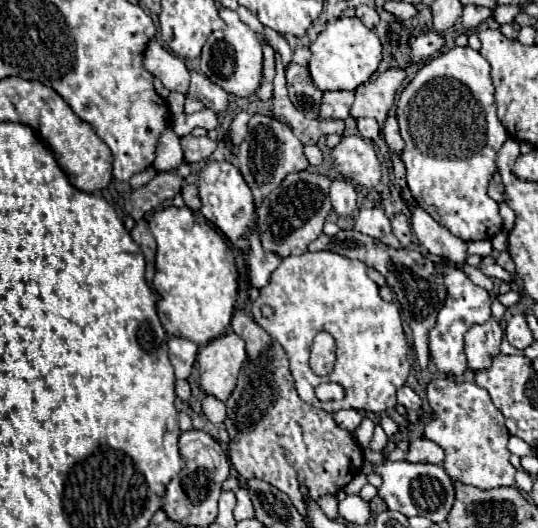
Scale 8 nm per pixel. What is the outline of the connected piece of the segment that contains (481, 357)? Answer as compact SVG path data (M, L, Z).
M490 318L484 324L472 326L464 334L464 350L468 356L468 366L474 372L490 366L490 360L500 352L502 334L504 332L494 318Z

